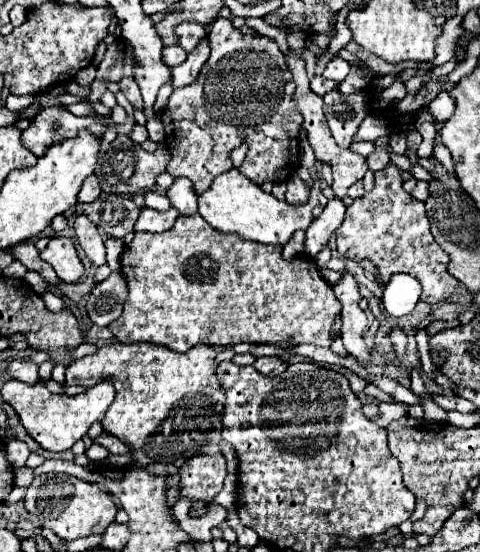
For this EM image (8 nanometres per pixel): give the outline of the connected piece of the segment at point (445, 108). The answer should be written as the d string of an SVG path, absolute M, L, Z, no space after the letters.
M447 91L441 92L428 105L434 120L446 120L454 112L454 100Z

